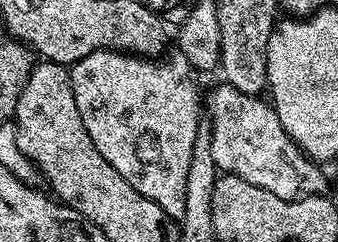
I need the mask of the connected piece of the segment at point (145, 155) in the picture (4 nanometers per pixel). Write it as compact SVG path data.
M100 49L87 54L82 61L72 66L71 72L75 107L83 119L83 127L87 127L87 135L91 135L91 143L95 143L95 147L99 147L99 155L103 155L103 159L107 159L107 163L111 163L111 167L115 167L115 171L119 171L119 175L123 175L123 179L127 179L127 183L131 183L131 187L135 187L135 191L139 191L139 195L159 203L159 207L163 207L163 211L168 217L180 219L187 207L187 171L191 167L191 149L195 147L197 126L203 121L203 97L201 101L200 95L197 94L196 79L198 80L198 78L195 76L194 70L189 68L187 59L179 51L171 53L160 59L150 59L135 57L132 53L115 53L112 49Z

